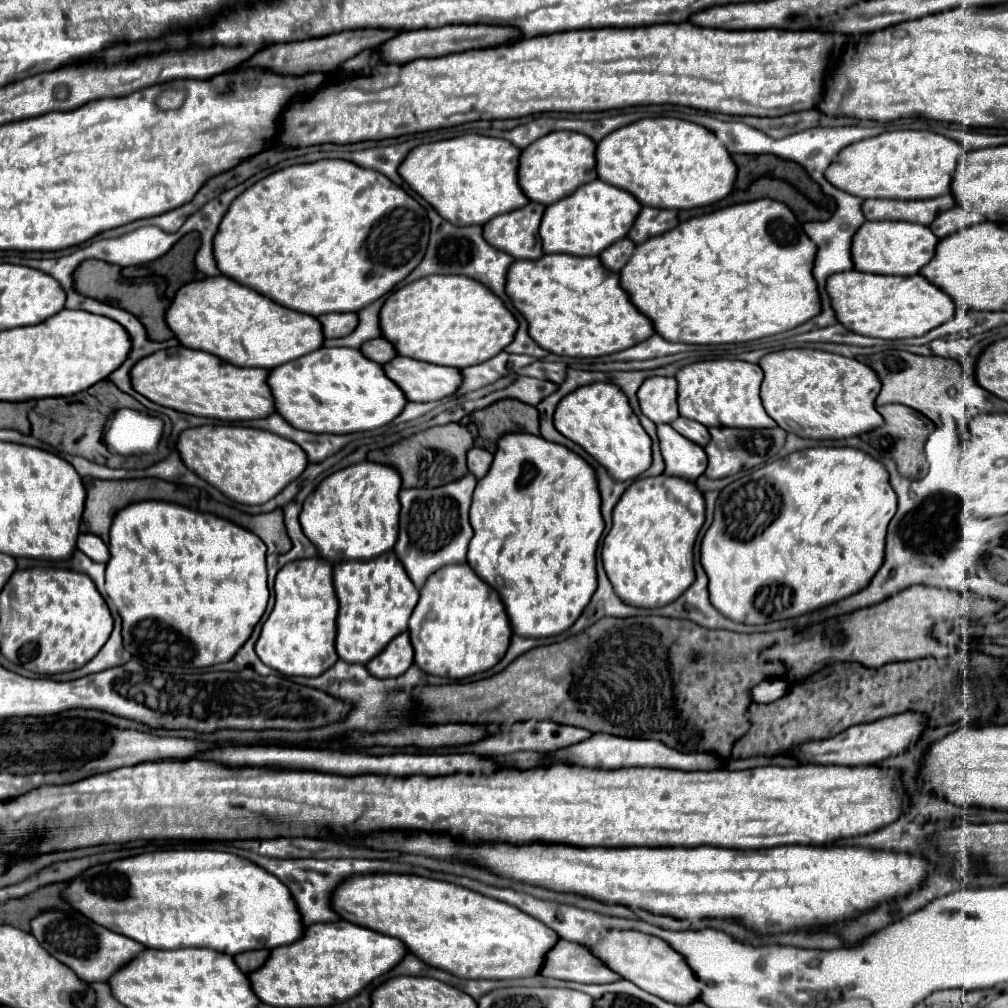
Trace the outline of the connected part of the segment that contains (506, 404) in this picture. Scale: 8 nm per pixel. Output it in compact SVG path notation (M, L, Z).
M503 399L487 409L475 411L471 421L479 429L481 447L495 453L497 441L507 433L539 435L539 411L517 399Z

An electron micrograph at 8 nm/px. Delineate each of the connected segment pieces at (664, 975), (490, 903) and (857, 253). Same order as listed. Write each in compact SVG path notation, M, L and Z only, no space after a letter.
M611 931L603 933L597 943L589 945L589 949L599 955L611 969L623 977L629 979L631 983L639 985L641 989L671 1001L675 1005L691 1005L691 1001L699 1001L699 991L701 991L701 981L695 977L693 969L687 965L687 961L671 949L663 939L653 937L653 935L643 935L639 931Z
M355 875L335 889L333 909L343 919L355 925L401 939L407 945L407 949L413 955L421 957L421 961L425 961L427 965L449 971L463 979L535 977L541 973L549 949L553 949L559 941L559 935L555 935L553 929L509 903L485 897L481 893L469 891L453 883L425 879L417 875Z
M865 221L853 237L851 255L857 271L879 275L917 275L935 253L939 239L927 225L907 221Z

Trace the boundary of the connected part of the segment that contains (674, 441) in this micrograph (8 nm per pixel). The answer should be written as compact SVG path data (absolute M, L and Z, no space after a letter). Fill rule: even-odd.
M657 425L657 435L661 441L667 475L695 481L707 469L707 455L703 447L679 435L671 425Z

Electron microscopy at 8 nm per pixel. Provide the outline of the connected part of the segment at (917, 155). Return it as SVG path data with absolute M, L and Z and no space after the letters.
M887 131L843 149L837 155L837 161L829 165L825 177L835 187L861 199L941 197L951 193L951 173L965 151L967 149L959 141L931 131Z

